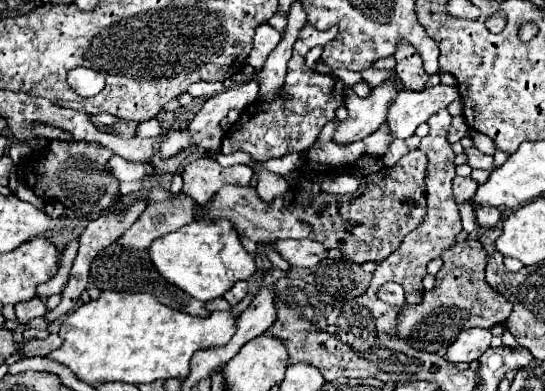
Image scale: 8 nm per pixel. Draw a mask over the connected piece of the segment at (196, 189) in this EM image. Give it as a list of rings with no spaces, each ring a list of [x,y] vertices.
[[[200,157],[184,167],[182,179],[182,193],[192,197],[198,205],[206,205],[212,195],[226,183],[248,185],[252,179],[252,169],[248,165],[222,167],[212,157]]]

